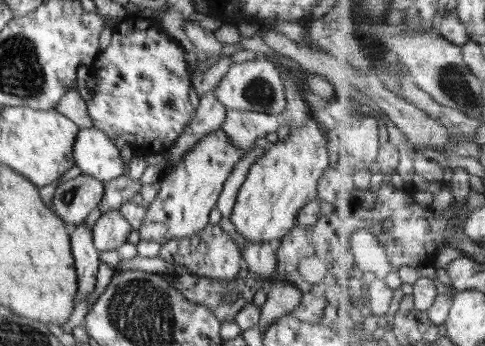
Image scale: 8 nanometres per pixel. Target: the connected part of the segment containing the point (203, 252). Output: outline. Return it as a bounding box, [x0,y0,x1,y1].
[160,223,244,281]

